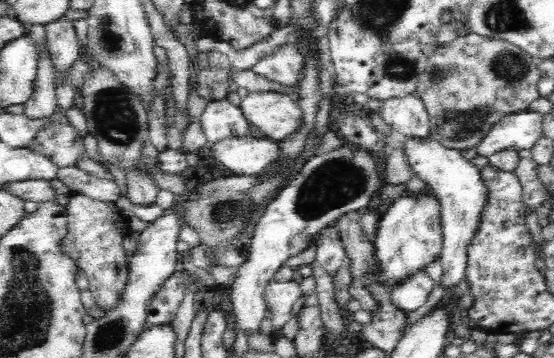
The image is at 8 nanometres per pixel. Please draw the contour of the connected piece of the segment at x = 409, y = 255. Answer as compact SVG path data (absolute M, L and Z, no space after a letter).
M432 193L428 196L399 198L394 204L383 208L382 218L378 221L376 239L373 241L374 259L366 269L365 275L361 277L362 289L385 290L391 293L399 286L403 286L408 279L415 275L425 272L425 268L433 261L438 259L442 247L442 226L441 226L440 206L438 199Z

